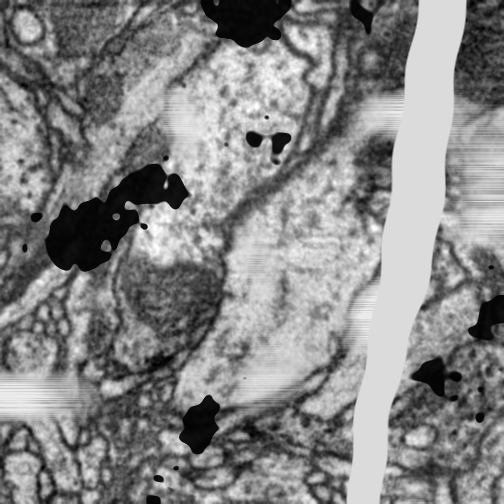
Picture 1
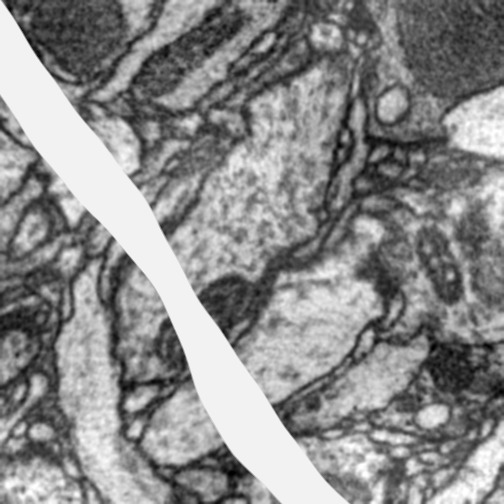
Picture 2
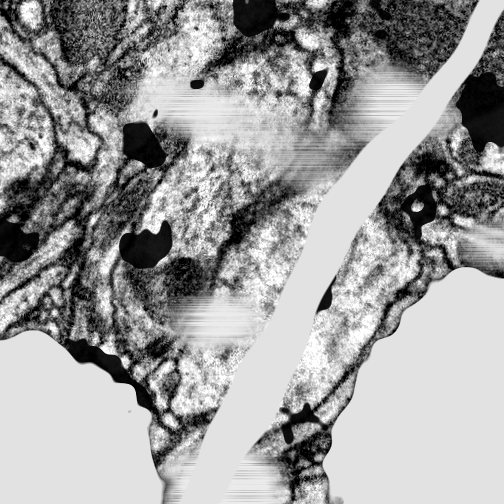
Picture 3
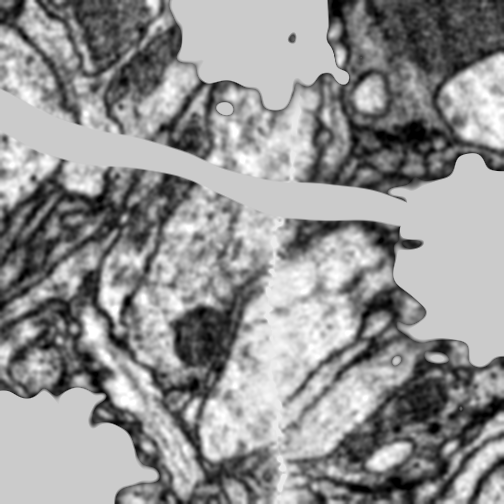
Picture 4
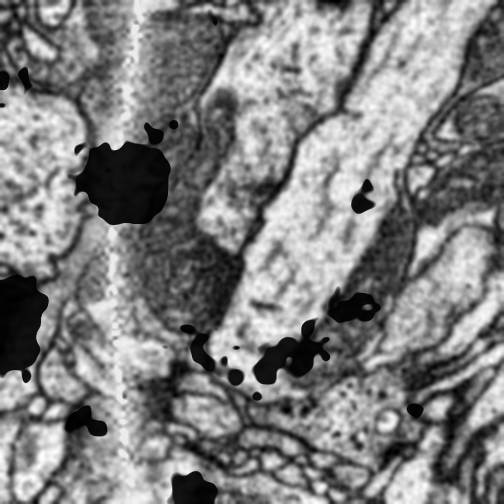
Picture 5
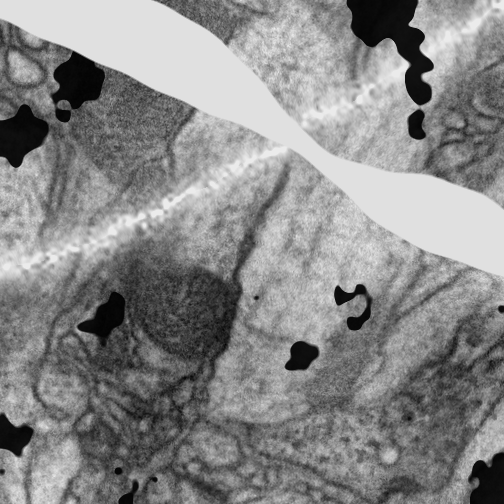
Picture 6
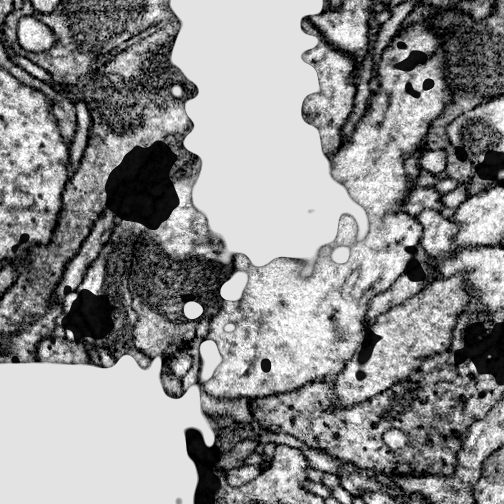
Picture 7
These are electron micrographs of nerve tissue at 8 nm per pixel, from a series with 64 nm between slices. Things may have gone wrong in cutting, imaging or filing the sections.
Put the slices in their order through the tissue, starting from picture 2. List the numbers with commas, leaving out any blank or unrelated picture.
2, 4, 3, 1, 7, 6, 5

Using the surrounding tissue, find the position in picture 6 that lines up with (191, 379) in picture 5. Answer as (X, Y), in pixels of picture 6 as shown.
(193, 408)

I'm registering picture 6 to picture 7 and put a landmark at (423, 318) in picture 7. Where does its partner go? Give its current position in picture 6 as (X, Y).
(428, 323)

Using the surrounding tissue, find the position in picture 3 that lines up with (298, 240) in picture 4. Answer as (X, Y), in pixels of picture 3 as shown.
(282, 210)

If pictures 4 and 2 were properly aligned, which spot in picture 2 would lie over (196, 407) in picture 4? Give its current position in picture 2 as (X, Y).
(153, 407)

